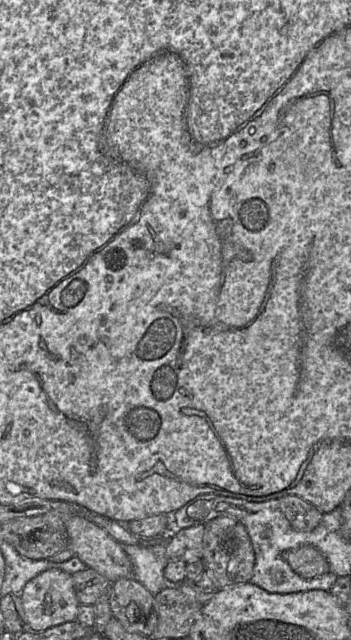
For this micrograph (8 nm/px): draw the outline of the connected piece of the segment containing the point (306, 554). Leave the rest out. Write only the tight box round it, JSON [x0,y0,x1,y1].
[284,546,329,579]

